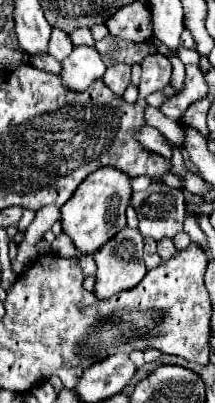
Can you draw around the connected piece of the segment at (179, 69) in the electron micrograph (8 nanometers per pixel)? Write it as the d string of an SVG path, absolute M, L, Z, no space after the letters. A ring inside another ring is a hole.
M171 54L169 56L171 64L173 64L173 76L171 76L171 86L177 90L183 88L183 78L185 78L185 64L177 58L177 54Z

